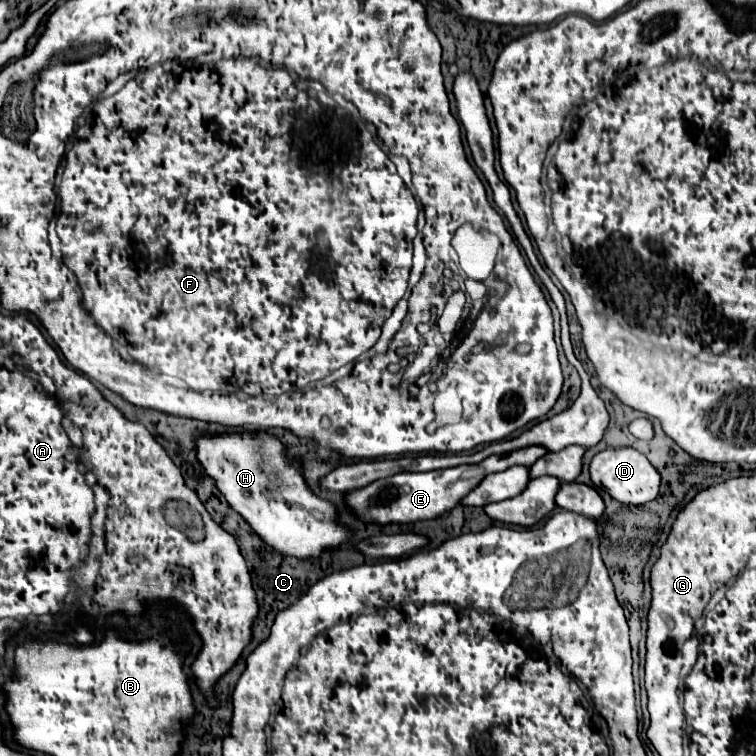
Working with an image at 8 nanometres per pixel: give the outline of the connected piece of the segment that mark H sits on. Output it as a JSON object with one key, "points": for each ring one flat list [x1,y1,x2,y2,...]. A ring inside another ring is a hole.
{"points":[[222,434,222,436,202,436,196,440,198,460,204,466,204,472,216,480,218,490,226,496,232,510,236,510,272,548,282,554,296,558,320,556,324,550,336,548,346,542,352,534,348,528,336,524,336,510,330,502,314,496,302,478,302,472,290,466,284,456,284,444,270,434]]}

